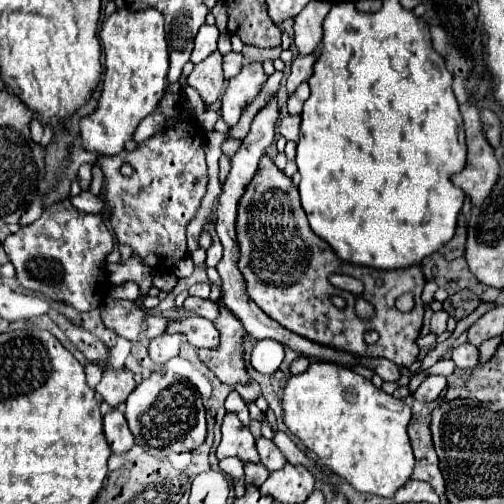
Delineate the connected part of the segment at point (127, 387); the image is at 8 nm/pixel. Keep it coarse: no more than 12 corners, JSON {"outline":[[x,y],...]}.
{"outline":[[107,368],[95,392],[109,408],[119,408],[133,392],[129,370]]}

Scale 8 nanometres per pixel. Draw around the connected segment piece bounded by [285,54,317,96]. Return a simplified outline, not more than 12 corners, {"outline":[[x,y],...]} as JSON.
{"outline":[[313,54],[297,56],[291,64],[287,86],[289,96],[301,82],[311,78]]}

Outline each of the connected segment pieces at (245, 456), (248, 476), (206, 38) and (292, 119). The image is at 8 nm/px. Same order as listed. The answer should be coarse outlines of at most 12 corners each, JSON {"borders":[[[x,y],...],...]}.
{"borders":[[[235,414],[221,424],[217,458],[259,462],[255,438]],[[263,464],[245,466],[245,484],[261,486],[269,472]],[[201,26],[191,62],[199,64],[217,50],[217,26]],[[285,116],[279,134],[285,140],[297,142],[301,116]]]}

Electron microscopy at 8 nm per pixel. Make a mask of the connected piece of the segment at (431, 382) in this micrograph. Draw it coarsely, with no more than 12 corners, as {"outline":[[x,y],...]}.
{"outline":[[429,376],[415,390],[419,402],[437,400],[445,376]]}

